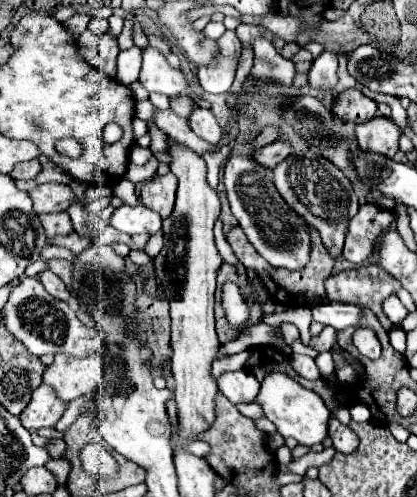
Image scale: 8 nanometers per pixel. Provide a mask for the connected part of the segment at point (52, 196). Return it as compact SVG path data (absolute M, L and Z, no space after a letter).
M44 183L30 191L30 197L34 201L34 211L40 213L54 213L54 211L66 211L70 203L76 199L72 189L62 183Z

